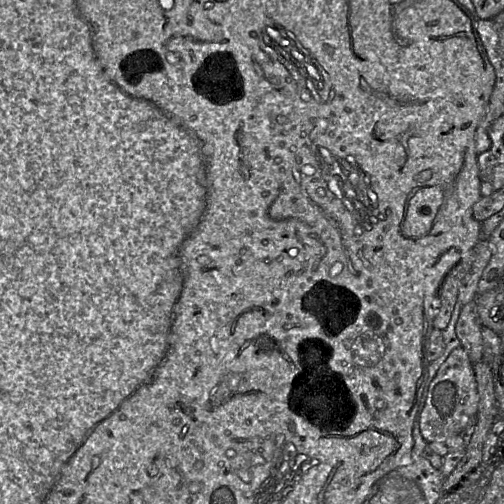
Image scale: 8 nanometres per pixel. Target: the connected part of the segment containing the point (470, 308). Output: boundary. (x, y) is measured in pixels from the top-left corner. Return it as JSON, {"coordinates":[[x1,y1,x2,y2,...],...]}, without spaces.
{"coordinates":[[472,300,461,309,456,335,473,365,483,360,482,327,477,303]]}

